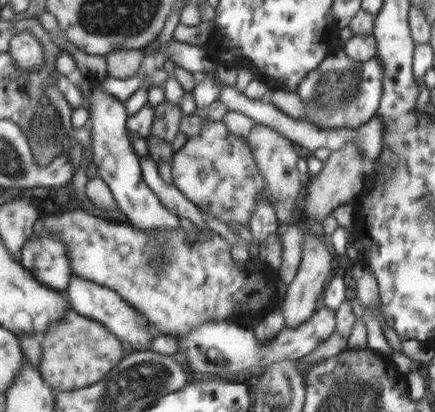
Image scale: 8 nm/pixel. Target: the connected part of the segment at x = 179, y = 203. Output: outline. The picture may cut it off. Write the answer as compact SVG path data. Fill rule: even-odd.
M148 154L138 157L138 164L142 169L144 184L156 195L158 202L162 203L167 210L172 211L176 217L189 219L196 229L210 235L211 230L202 220L202 215L198 212L196 206L187 201L184 195L181 195L173 185L162 181L162 178L158 176L157 164L151 160Z

